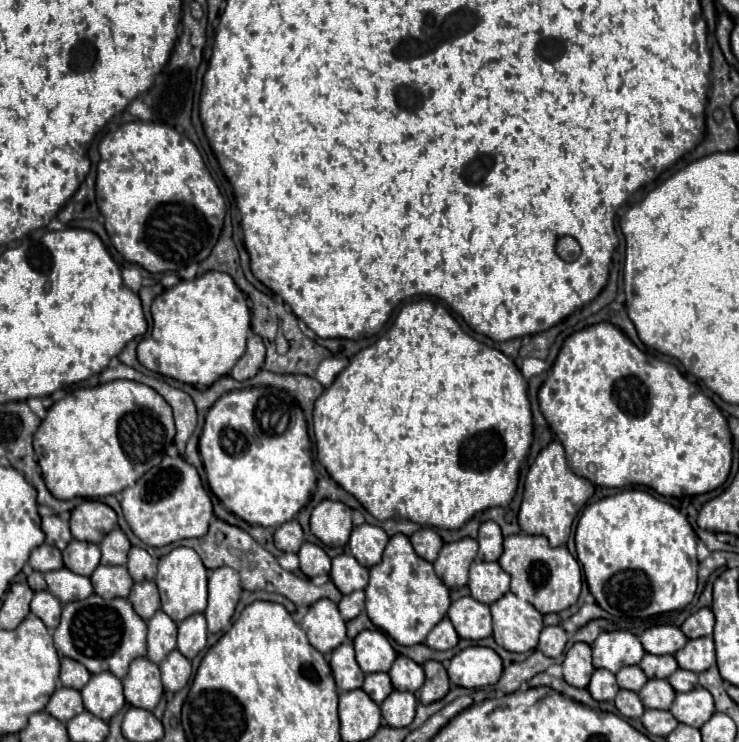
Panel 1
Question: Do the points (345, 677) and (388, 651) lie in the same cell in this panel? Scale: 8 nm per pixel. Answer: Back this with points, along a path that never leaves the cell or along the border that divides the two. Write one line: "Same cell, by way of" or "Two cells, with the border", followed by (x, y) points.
Two cells, with the border (352, 642), (355, 650), (356, 662), (358, 662), (358, 666), (360, 666), (362, 672), (365, 675)

